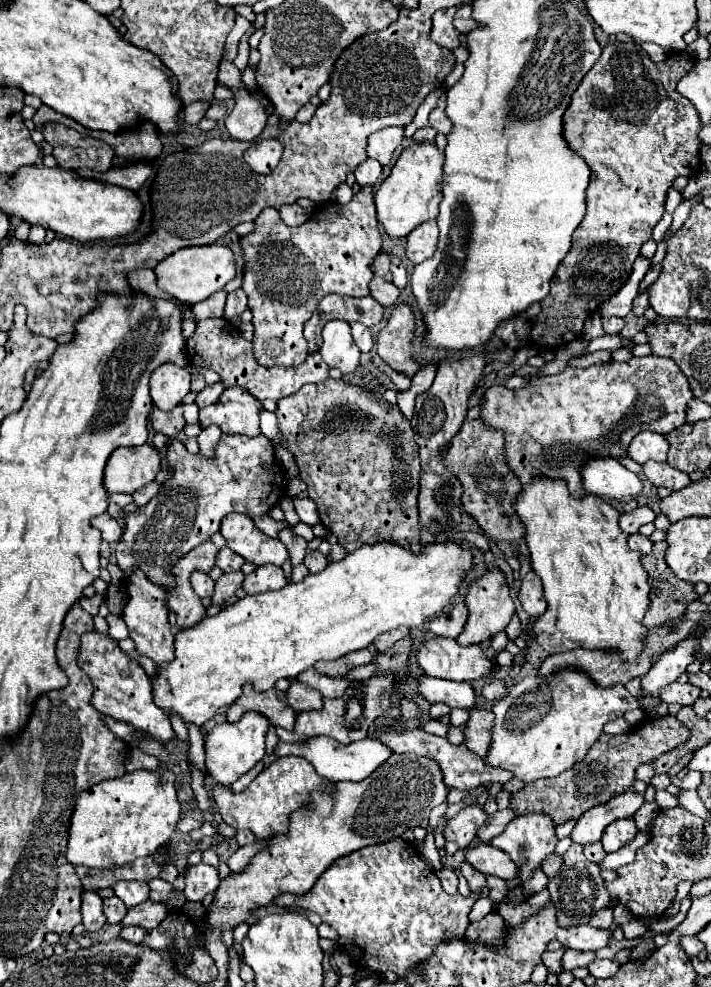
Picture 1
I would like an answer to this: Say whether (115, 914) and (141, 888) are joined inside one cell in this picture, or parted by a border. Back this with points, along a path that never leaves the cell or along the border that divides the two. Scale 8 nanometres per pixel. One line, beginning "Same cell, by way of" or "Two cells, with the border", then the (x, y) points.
Two cells, with the border (115, 895), (121, 898), (121, 900), (123, 900), (123, 902), (128, 907)

